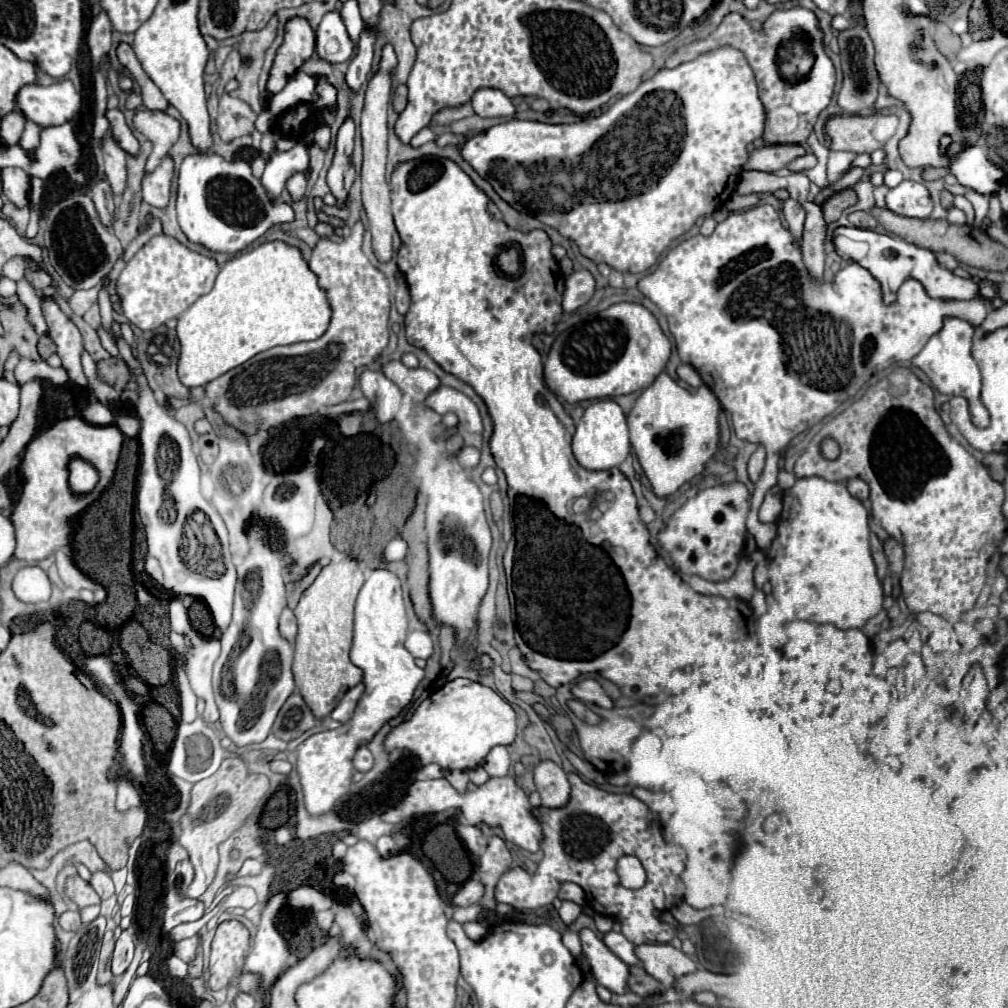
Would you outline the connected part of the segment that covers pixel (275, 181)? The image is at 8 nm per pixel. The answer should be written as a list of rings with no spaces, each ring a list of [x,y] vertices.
[[[296,144],[292,150],[274,154],[268,160],[264,174],[260,178],[268,196],[272,196],[272,200],[278,200],[282,190],[286,188],[288,178],[296,172],[304,172],[308,168],[308,162],[310,162],[310,154],[308,150],[304,150],[302,144]]]

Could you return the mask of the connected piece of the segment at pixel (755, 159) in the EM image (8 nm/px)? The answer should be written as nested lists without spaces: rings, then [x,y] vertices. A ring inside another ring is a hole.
[[[784,144],[762,146],[762,148],[750,152],[750,158],[744,164],[744,170],[776,172],[782,166],[790,164],[798,156],[804,156],[804,148],[802,146],[784,146]]]

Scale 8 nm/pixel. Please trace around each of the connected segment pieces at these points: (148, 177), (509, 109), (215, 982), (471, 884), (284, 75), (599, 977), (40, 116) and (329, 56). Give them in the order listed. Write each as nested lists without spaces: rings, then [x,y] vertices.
[[[164,156],[154,172],[144,172],[142,178],[142,200],[156,208],[166,208],[170,200],[170,184],[174,176],[174,160]]]
[[[482,88],[472,96],[472,106],[474,112],[482,118],[498,118],[498,116],[508,116],[512,118],[516,108],[510,102],[510,98],[494,88]]]
[[[238,920],[222,922],[216,930],[210,952],[210,988],[226,988],[244,966],[250,948],[248,930]]]
[[[468,880],[460,886],[458,894],[452,898],[452,904],[454,906],[472,906],[472,904],[478,904],[482,896],[484,896],[484,884],[478,880]]]
[[[292,18],[286,24],[284,44],[280,46],[274,66],[272,66],[268,90],[274,94],[280,92],[286,86],[288,78],[296,72],[296,68],[312,56],[312,48],[314,48],[314,32],[308,20]]]
[[[584,928],[580,940],[596,982],[614,994],[624,994],[628,990],[628,966],[606,948],[596,932]]]
[[[60,80],[52,86],[26,84],[16,96],[16,106],[40,126],[58,126],[72,120],[82,108],[82,96],[70,80]]]
[[[330,10],[324,14],[316,30],[316,48],[318,48],[318,54],[330,64],[346,62],[352,58],[356,44],[348,36],[348,30],[342,22],[340,12]]]

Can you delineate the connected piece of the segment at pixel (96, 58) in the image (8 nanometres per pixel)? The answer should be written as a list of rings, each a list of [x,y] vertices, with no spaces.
[[[100,12],[100,16],[90,24],[88,36],[86,36],[86,44],[88,44],[88,52],[90,52],[90,60],[92,60],[94,68],[98,68],[100,62],[104,60],[104,56],[108,54],[110,36],[112,36],[112,24],[110,24],[106,12]]]

